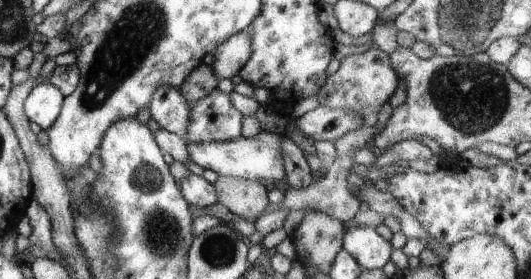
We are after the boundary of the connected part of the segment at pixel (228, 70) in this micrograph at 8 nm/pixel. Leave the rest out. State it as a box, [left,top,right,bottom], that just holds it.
[211,30,252,81]

